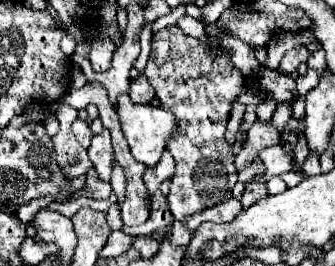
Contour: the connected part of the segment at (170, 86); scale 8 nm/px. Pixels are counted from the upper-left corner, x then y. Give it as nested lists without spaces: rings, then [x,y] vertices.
[[[167,26],[153,34],[151,56],[143,74],[155,88],[161,108],[171,110],[179,122],[179,132],[171,138],[171,144],[167,144],[167,150],[177,162],[167,196],[173,218],[185,220],[183,216],[193,216],[229,200],[237,184],[237,168],[233,164],[233,146],[225,140],[225,130],[231,104],[245,84],[243,74],[231,62],[231,54],[223,50],[215,36],[207,34],[207,44],[193,48],[191,36],[183,34],[179,26]]]

